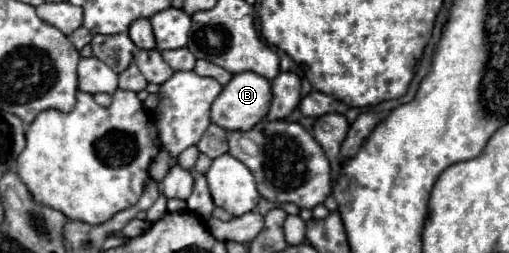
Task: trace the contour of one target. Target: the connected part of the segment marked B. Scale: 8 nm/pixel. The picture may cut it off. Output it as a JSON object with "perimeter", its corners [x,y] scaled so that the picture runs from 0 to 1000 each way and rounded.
{"perimeter":[[[495,281],[464,289],[452,328],[436,352],[436,368],[417,407],[417,478],[448,518],[487,518],[507,478],[515,478],[527,447],[527,407],[534,399],[530,320]]]}

